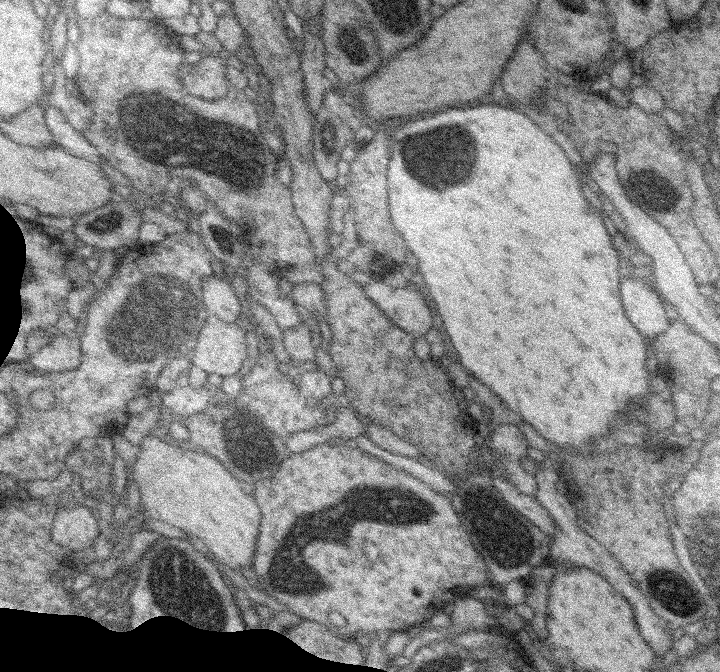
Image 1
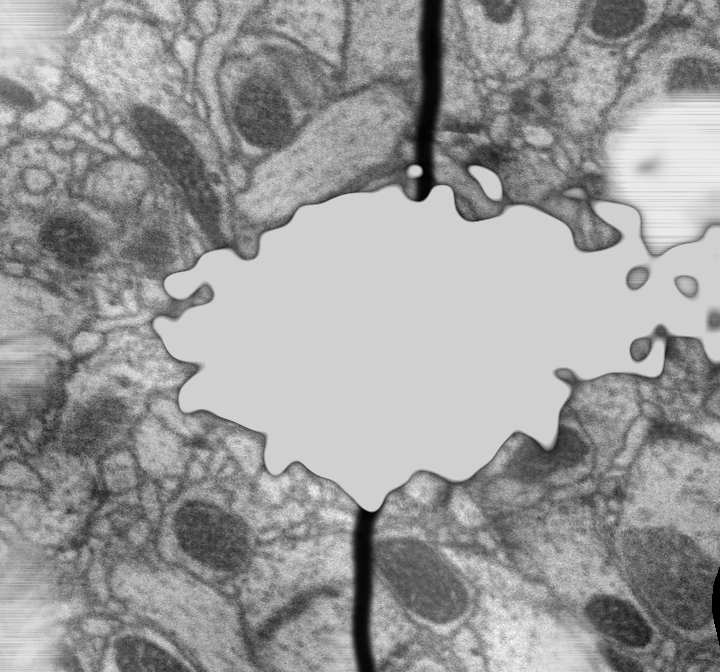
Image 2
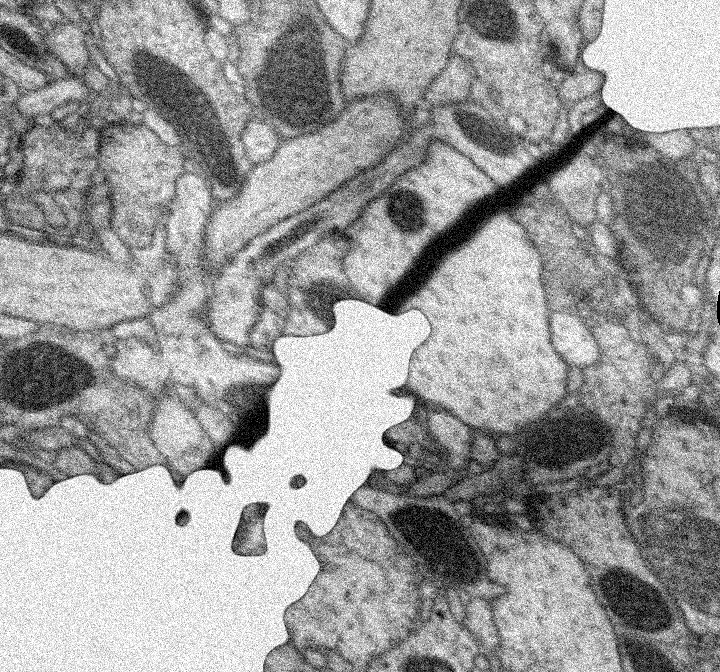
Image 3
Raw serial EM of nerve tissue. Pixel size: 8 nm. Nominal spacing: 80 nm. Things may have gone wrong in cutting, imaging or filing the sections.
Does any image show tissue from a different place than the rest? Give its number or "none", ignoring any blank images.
none

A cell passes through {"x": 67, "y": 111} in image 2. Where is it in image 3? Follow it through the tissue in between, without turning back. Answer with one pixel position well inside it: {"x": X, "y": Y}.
{"x": 40, "y": 103}

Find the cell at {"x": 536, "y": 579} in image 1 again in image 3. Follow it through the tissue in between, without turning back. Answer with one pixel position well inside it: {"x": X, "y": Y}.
{"x": 479, "y": 620}

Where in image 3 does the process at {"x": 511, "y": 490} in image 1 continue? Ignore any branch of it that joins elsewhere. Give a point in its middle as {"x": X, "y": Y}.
{"x": 552, "y": 629}

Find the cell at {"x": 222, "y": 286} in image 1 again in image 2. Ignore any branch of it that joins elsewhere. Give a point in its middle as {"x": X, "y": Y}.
{"x": 177, "y": 418}

